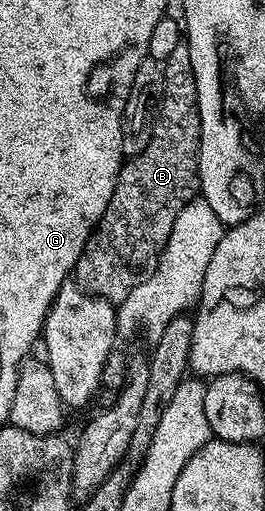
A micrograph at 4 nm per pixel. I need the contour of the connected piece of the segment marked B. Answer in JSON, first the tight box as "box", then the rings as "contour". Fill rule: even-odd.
{"box":[75,43,201,303],"contour":[[[181,43],[175,47],[169,58],[163,62],[165,70],[165,93],[161,104],[153,118],[153,134],[149,136],[147,147],[139,155],[128,158],[122,164],[121,174],[117,176],[115,191],[111,195],[111,203],[107,203],[107,211],[101,216],[101,222],[89,234],[89,242],[77,260],[75,280],[81,288],[114,303],[120,303],[139,283],[143,283],[154,271],[165,250],[167,239],[171,235],[171,227],[175,227],[175,219],[179,211],[188,201],[198,196],[201,184],[197,170],[199,155],[199,111],[197,110],[197,92],[195,91],[195,75],[191,67],[191,55],[188,44]]]}

